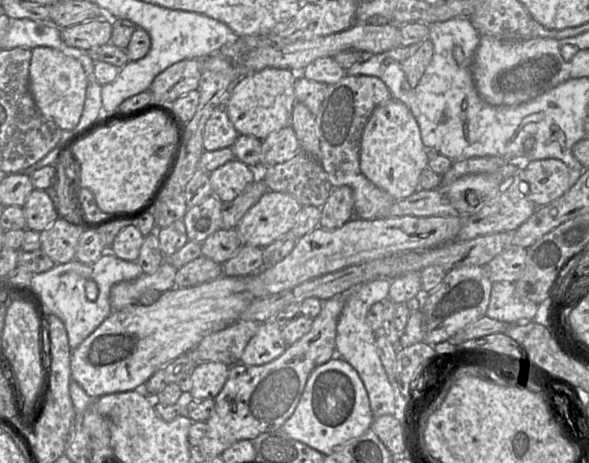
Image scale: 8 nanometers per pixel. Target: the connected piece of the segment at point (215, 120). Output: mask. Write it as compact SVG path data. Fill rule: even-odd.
M215 109L204 128L204 151L232 147L238 135L239 133L230 121L226 109Z

